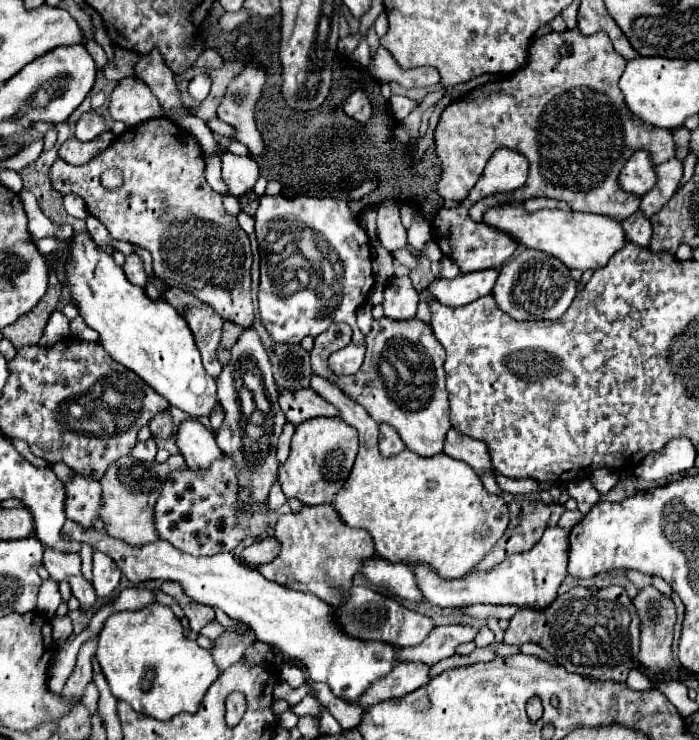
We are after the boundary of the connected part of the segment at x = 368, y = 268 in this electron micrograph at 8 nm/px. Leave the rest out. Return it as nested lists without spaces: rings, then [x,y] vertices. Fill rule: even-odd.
[[[368,175],[362,187],[354,189],[342,199],[318,199],[318,197],[296,197],[286,199],[282,195],[260,197],[260,207],[256,211],[256,239],[260,247],[260,289],[258,289],[258,303],[260,303],[260,317],[262,325],[270,333],[276,343],[296,345],[304,337],[318,337],[328,329],[330,323],[348,323],[354,329],[352,343],[336,353],[330,355],[328,363],[330,369],[338,375],[352,375],[360,369],[366,351],[364,333],[356,325],[356,313],[360,305],[366,303],[368,291],[374,285],[374,271],[372,271],[372,251],[370,239],[358,219],[352,215],[348,203],[352,199],[362,199],[370,191],[374,191],[378,179]]]

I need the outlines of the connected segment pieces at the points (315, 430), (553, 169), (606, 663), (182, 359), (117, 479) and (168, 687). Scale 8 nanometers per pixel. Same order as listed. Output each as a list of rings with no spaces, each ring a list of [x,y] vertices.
[[[314,417],[300,423],[292,437],[288,461],[278,471],[278,481],[286,497],[294,497],[304,505],[326,505],[344,485],[358,453],[358,431],[338,417]]]
[[[566,29],[562,33],[548,33],[544,37],[534,39],[530,45],[530,57],[526,67],[520,71],[486,85],[480,85],[454,103],[450,103],[436,127],[436,147],[438,147],[438,163],[442,165],[442,177],[438,181],[438,193],[444,199],[452,199],[460,203],[470,189],[480,179],[486,161],[498,147],[508,147],[520,151],[530,161],[530,173],[524,187],[512,193],[488,195],[472,205],[470,217],[474,221],[482,221],[486,209],[502,201],[526,201],[530,197],[550,197],[558,201],[566,201],[572,211],[608,215],[616,221],[624,221],[636,207],[640,207],[640,199],[624,193],[618,185],[618,173],[624,163],[640,149],[648,151],[652,161],[662,163],[674,157],[674,141],[672,131],[652,127],[632,115],[626,107],[624,95],[618,87],[618,79],[624,73],[626,59],[614,51],[612,41],[606,33],[582,35],[578,29]]]
[[[574,587],[566,595],[558,595],[556,601],[544,609],[518,609],[510,619],[506,631],[508,645],[536,643],[552,653],[558,663],[570,673],[590,675],[600,681],[624,683],[630,669],[636,665],[636,653],[640,649],[640,619],[636,617],[632,599],[622,587],[584,589]]]
[[[76,233],[72,237],[72,245],[64,247],[62,253],[64,273],[66,273],[66,285],[70,289],[72,303],[78,307],[82,319],[88,327],[92,327],[100,335],[100,343],[106,349],[108,355],[114,357],[114,361],[122,363],[130,371],[134,371],[140,379],[144,379],[156,393],[166,397],[170,405],[186,411],[190,417],[202,417],[210,415],[216,405],[216,381],[204,371],[204,365],[200,361],[200,351],[194,345],[192,331],[188,329],[188,323],[180,313],[168,305],[166,301],[152,301],[142,287],[132,285],[122,267],[118,267],[110,253],[106,253],[102,247],[98,247],[92,237],[84,233]]]
[[[128,455],[108,465],[104,477],[100,479],[102,507],[98,517],[108,527],[108,531],[112,531],[112,537],[120,537],[132,545],[158,539],[156,529],[152,529],[152,505],[156,503],[156,493],[168,475],[168,469],[184,469],[184,459],[180,455],[170,455],[170,459],[164,463],[144,463]]]
[[[154,603],[142,611],[120,611],[110,615],[98,635],[96,659],[116,699],[130,703],[136,713],[156,717],[160,721],[168,721],[178,713],[196,713],[204,693],[220,675],[210,651],[202,649],[192,639],[184,639],[180,619],[172,613],[168,605],[160,603]]]

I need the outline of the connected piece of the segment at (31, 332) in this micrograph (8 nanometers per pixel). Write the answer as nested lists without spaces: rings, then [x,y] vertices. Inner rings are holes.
[[[52,273],[50,279],[48,279],[48,291],[40,299],[40,303],[32,311],[28,311],[24,317],[20,317],[20,321],[8,325],[8,329],[2,329],[2,335],[16,349],[26,347],[26,345],[36,345],[42,337],[42,331],[46,327],[46,321],[48,321],[50,313],[58,307],[60,291],[62,291],[62,285],[58,283],[56,275]]]

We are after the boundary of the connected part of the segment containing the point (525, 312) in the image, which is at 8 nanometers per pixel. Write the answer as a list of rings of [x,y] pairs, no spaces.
[[[522,249],[498,271],[492,295],[498,307],[514,319],[554,321],[566,313],[576,291],[578,283],[570,277],[570,269],[560,259],[538,249]]]

